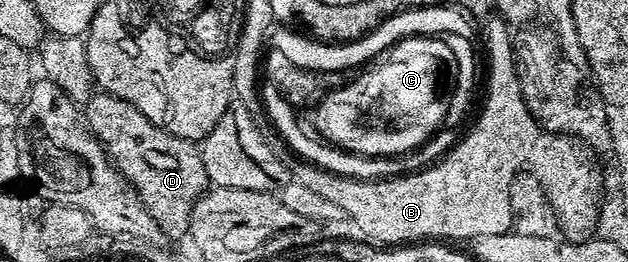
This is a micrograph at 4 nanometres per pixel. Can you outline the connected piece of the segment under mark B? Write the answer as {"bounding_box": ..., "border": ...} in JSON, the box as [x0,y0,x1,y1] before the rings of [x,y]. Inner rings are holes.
{"bounding_box":[281,18,603,246],"border":[[[493,18],[485,26],[485,48],[489,51],[489,81],[485,84],[485,105],[482,106],[473,129],[466,136],[462,135],[440,160],[425,166],[429,168],[423,169],[422,172],[413,172],[410,176],[397,176],[394,180],[377,180],[372,184],[371,181],[365,180],[369,178],[354,178],[348,174],[332,176],[328,172],[330,169],[320,163],[309,164],[313,162],[300,155],[285,154],[281,156],[281,161],[283,166],[287,166],[290,177],[303,182],[303,186],[318,192],[322,198],[335,202],[335,206],[343,206],[346,217],[357,223],[358,230],[362,232],[360,235],[366,241],[378,246],[401,246],[406,242],[425,242],[430,238],[443,238],[439,236],[476,242],[487,235],[510,231],[511,207],[510,199],[506,195],[507,181],[520,171],[530,171],[541,176],[541,181],[547,182],[549,194],[546,198],[552,208],[552,219],[555,224],[557,219],[557,224],[561,227],[560,235],[571,243],[591,240],[594,212],[600,207],[603,197],[592,168],[587,166],[586,154],[583,149],[574,148],[573,144],[557,144],[557,136],[541,136],[541,131],[533,124],[533,120],[528,120],[529,111],[517,97],[517,80],[511,78],[510,25],[500,18]]]}

